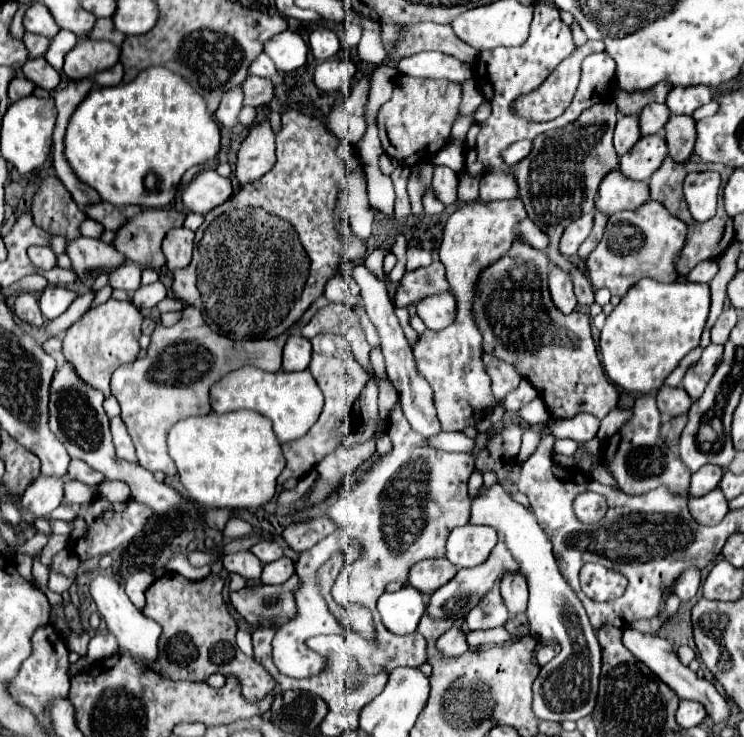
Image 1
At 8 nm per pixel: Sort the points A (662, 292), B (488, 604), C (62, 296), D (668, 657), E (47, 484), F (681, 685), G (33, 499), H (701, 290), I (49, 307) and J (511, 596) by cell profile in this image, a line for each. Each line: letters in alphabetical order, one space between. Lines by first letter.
A H
B
C I
D F
E G
J

